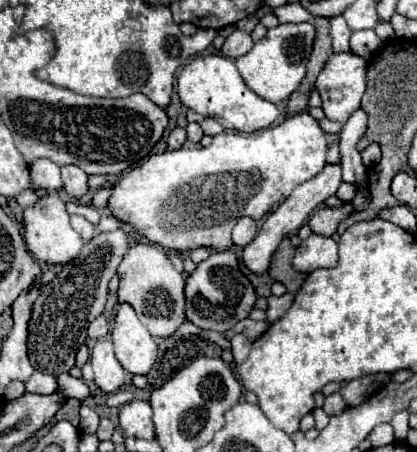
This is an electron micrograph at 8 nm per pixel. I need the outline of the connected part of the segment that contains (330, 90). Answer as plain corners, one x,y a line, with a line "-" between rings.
336,52
330,56
316,80
316,90
322,96
322,110
326,118
344,124
354,114
354,110
360,108
360,98
366,88
366,66
368,62
364,58
354,56
350,52

